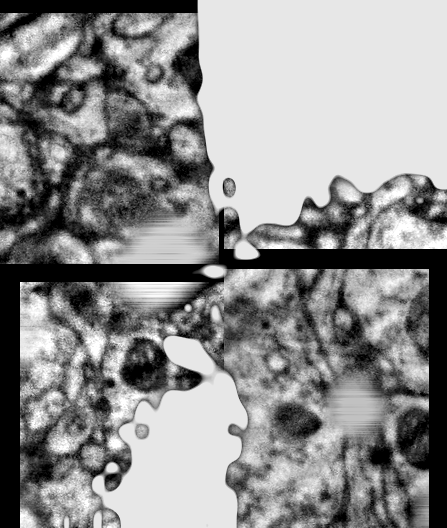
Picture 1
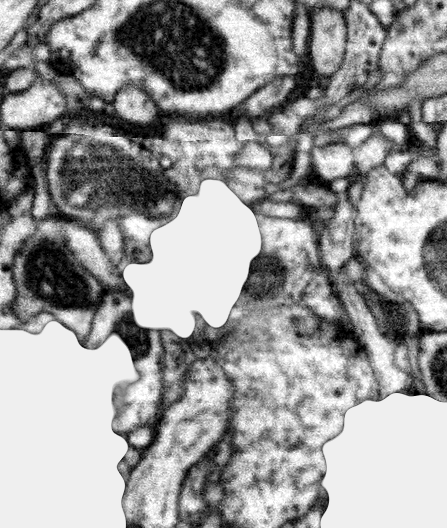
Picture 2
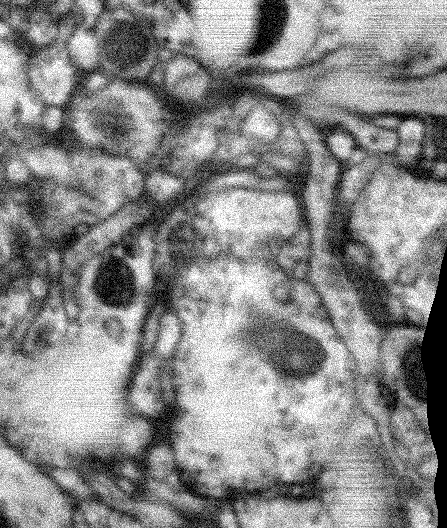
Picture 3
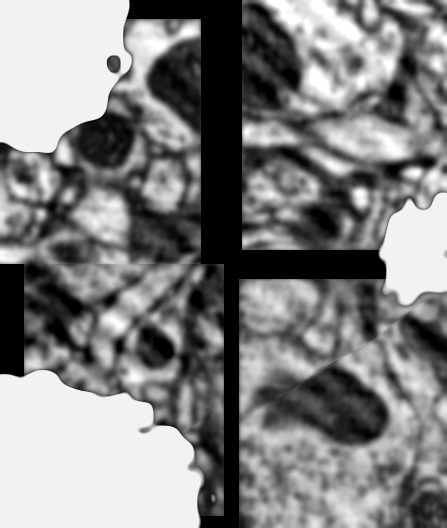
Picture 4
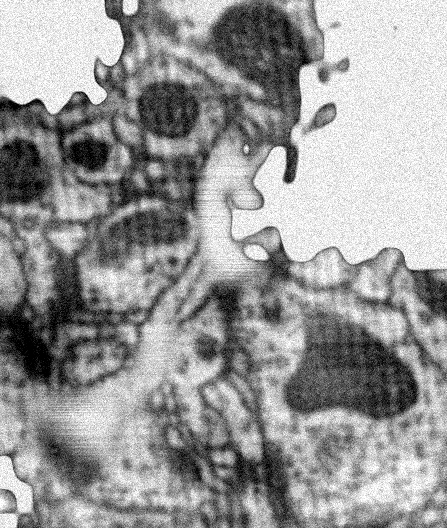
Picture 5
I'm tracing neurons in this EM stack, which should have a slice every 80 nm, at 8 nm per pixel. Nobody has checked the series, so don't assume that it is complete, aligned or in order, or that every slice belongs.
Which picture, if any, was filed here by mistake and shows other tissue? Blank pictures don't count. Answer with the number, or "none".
none

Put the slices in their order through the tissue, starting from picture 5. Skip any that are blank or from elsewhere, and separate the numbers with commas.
5, 4, 3, 1, 2

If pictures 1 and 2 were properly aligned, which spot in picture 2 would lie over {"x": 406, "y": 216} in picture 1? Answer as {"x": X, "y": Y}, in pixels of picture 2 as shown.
{"x": 391, "y": 179}

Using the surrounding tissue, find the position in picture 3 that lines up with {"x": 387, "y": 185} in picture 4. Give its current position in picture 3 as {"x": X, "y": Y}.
{"x": 363, "y": 135}

